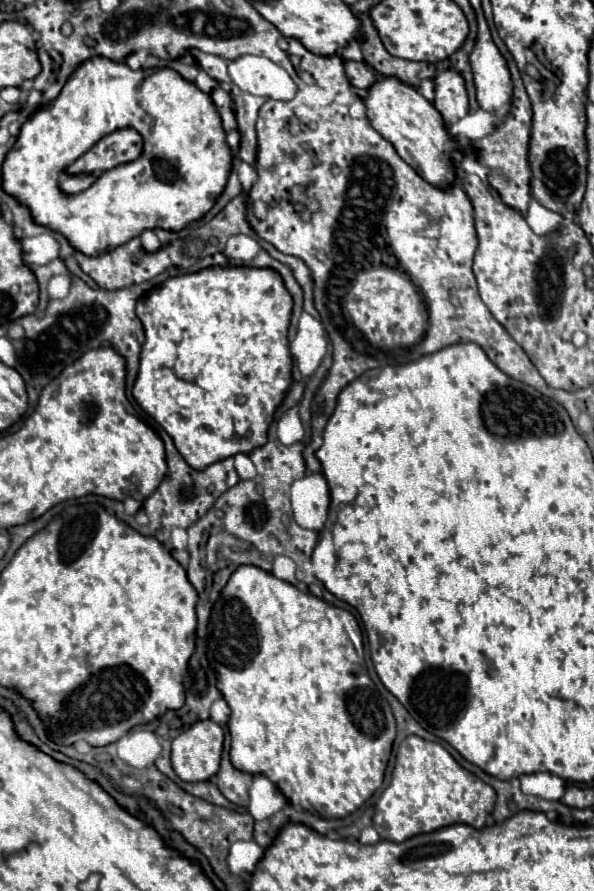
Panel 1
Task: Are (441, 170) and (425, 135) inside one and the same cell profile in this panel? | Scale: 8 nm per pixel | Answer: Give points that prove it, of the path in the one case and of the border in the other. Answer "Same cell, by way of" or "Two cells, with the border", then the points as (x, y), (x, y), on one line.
Same cell, by way of (428, 154)

